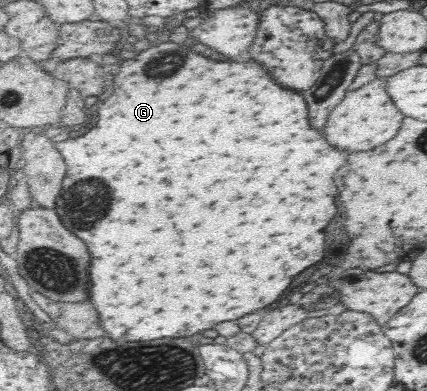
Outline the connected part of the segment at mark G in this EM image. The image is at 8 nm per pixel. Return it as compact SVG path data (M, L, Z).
M188 54L186 62L182 64L180 70L176 70L172 76L168 78L160 78L160 80L150 80L142 90L132 90L130 94L112 94L110 98L106 98L98 110L100 112L100 124L96 124L92 130L88 130L86 134L78 136L78 138L70 138L70 140L64 140L64 142L58 142L58 150L60 154L64 156L66 164L68 164L68 174L64 178L64 184L62 184L62 200L68 200L68 202L58 202L56 204L56 212L60 214L62 218L62 224L72 232L76 234L80 240L86 242L88 250L90 250L90 256L92 256L92 262L90 262L90 304L94 306L94 310L98 310L98 318L100 318L100 324L102 328L106 330L106 334L116 340L116 342L148 342L148 340L158 340L158 338L184 338L184 336L194 336L196 332L202 332L202 330L210 330L214 328L216 324L224 322L224 320L238 320L254 310L260 310L260 308L266 308L268 304L276 302L282 292L286 292L286 288L290 286L290 282L294 280L294 276L298 276L302 270L306 270L308 266L320 262L324 258L324 244L326 244L326 236L322 236L324 228L330 224L330 220L334 218L334 214L338 212L336 210L336 184L334 184L334 174L340 166L346 164L346 158L348 154L342 152L342 150L336 150L336 148L330 148L328 142L322 138L320 132L312 130L310 124L308 124L308 108L306 108L306 102L304 98L298 94L298 92L290 92L282 86L278 86L274 82L274 78L268 74L266 76L266 70L256 64L256 62L214 62L214 60L208 60L204 56L198 56L198 54Z

